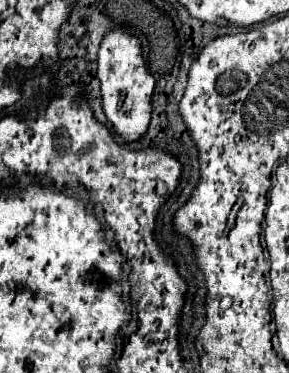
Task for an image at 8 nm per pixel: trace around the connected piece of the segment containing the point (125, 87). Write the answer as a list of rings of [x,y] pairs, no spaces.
[[[115,29],[105,35],[101,49],[99,49],[99,69],[97,77],[101,81],[101,99],[103,99],[103,113],[113,125],[115,133],[127,141],[135,143],[139,141],[151,121],[151,95],[155,87],[155,79],[149,73],[143,55],[141,55],[141,43],[133,39],[123,29]]]

